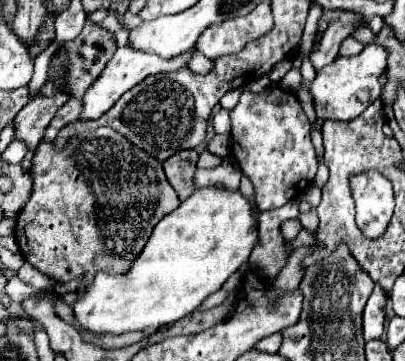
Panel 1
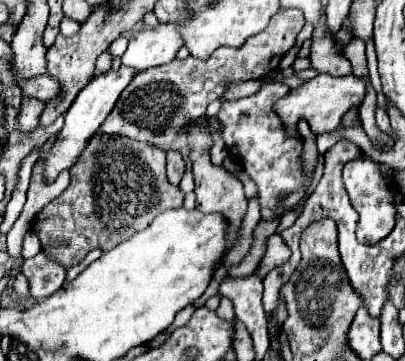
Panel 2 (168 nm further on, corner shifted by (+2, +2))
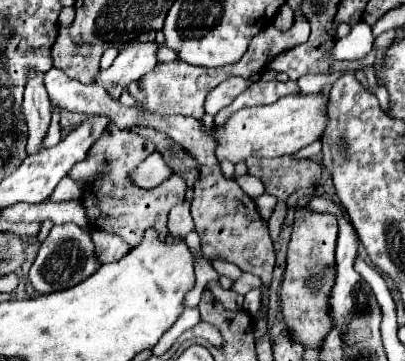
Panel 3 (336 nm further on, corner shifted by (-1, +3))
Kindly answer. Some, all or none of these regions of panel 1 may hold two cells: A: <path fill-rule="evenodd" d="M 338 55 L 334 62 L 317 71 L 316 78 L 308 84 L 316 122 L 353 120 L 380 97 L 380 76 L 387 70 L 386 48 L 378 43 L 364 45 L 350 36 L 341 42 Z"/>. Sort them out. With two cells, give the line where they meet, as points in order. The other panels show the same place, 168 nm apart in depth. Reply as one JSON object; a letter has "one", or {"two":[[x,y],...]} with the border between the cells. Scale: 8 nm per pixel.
{"A":{"two":[[365,45],[354,55],[339,56]]}}

